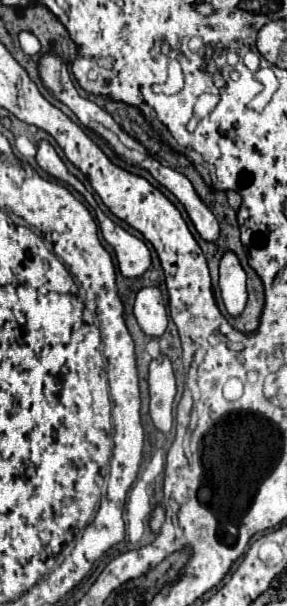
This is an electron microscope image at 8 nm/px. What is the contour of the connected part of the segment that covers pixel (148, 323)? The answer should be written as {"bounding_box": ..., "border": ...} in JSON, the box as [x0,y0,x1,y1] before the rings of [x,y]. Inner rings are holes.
{"bounding_box":[133,286,167,338],"border":[[[157,286],[141,288],[135,298],[133,314],[137,318],[137,324],[147,336],[159,338],[167,330],[167,310],[163,302],[163,294]]]}

